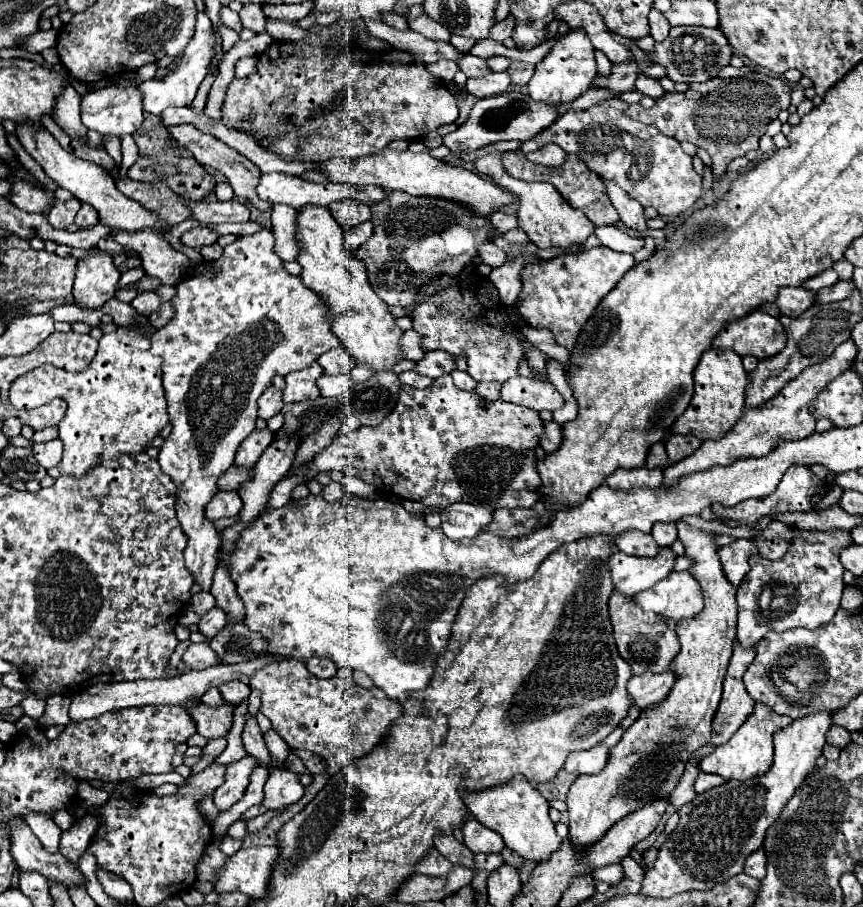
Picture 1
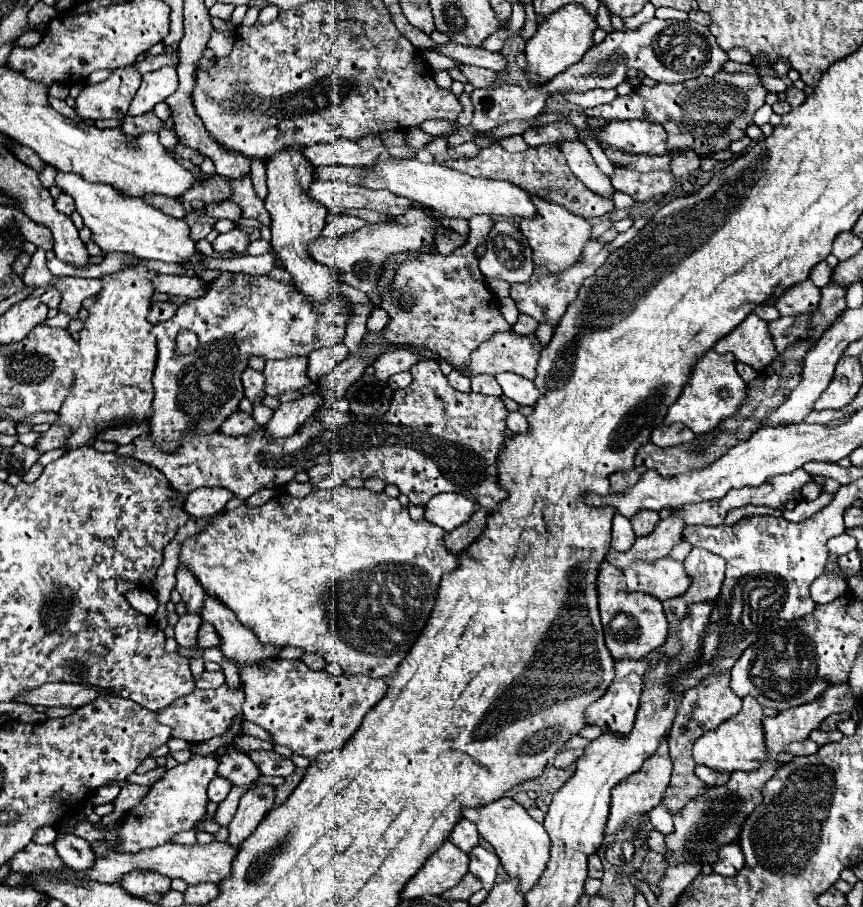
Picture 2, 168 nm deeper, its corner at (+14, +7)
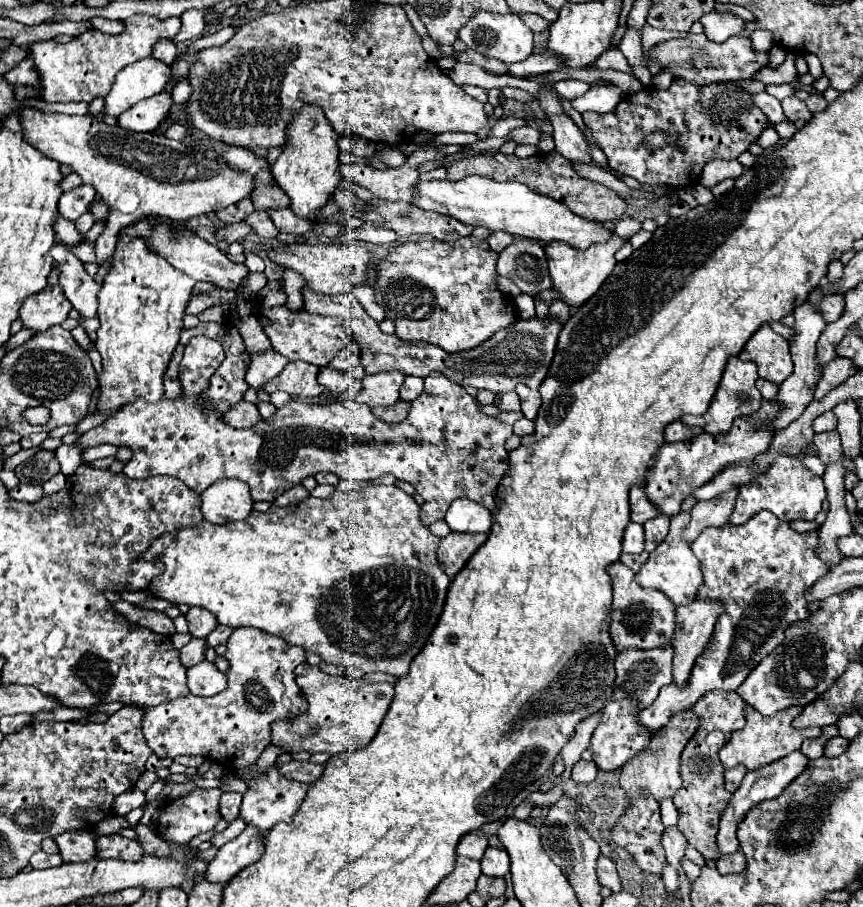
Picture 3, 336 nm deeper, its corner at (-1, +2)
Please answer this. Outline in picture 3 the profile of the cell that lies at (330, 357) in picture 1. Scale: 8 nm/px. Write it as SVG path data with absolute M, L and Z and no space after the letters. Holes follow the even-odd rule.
M349 343L337 357L333 357L329 367L337 367L345 373L351 373L353 379L363 379L365 377L365 369L363 369L361 359L359 359L359 347L355 343Z

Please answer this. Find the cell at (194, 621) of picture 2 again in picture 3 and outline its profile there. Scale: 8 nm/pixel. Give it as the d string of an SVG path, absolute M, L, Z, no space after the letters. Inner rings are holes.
M191 639L191 643L187 643L181 651L179 651L179 659L181 659L181 665L183 667L193 667L193 665L197 665L199 661L203 661L205 659L205 647L207 647L207 643L205 643L205 639Z

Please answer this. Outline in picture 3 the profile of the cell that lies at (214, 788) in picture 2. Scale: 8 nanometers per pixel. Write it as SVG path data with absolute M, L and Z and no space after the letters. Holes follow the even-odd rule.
M223 793L221 795L219 813L227 823L231 823L239 817L239 809L241 809L241 795L239 793Z

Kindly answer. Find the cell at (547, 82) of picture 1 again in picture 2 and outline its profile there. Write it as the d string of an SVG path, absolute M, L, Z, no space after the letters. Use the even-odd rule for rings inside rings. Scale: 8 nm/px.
M568 4L556 10L538 26L538 32L526 42L526 62L528 62L528 68L524 72L526 80L530 84L546 84L556 74L564 72L568 66L580 62L584 52L588 52L588 48L594 44L592 42L594 30L596 22L578 4Z

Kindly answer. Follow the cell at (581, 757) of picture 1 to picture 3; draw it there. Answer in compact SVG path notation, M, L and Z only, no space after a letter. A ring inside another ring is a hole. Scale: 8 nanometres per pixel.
M581 759L581 761L575 763L573 775L571 775L571 779L575 783L591 783L595 777L597 777L597 767L595 767L593 761L583 761Z

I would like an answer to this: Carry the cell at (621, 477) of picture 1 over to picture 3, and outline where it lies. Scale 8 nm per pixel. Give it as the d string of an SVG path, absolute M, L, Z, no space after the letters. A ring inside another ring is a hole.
M633 487L629 491L629 503L631 503L631 521L633 523L645 523L649 519L655 519L655 515L659 515L655 505L651 505L651 501L647 501L643 487Z

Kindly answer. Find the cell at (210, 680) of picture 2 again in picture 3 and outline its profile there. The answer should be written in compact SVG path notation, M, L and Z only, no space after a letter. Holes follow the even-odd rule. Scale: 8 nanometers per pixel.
M209 661L187 669L187 687L191 695L215 695L227 687L225 675Z

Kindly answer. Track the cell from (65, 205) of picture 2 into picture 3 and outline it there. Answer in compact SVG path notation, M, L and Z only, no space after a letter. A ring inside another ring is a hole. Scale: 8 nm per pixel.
M79 185L71 191L65 191L59 199L59 213L65 219L79 219L85 211L89 211L89 205L95 199L95 189L91 185Z

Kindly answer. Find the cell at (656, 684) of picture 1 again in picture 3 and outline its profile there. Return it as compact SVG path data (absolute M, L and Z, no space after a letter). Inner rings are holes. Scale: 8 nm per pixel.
M631 699L611 701L603 709L603 719L593 733L589 751L593 753L593 763L597 765L599 771L615 771L615 769L623 767L625 761L635 757L637 753L641 753L647 747L649 739L651 739L651 733L647 729L643 729L643 725L639 725L635 701L631 701Z

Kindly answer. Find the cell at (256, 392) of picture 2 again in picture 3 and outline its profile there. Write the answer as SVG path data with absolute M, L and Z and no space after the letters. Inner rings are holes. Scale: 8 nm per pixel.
M265 351L265 353L253 353L251 355L251 363L249 363L249 369L245 373L245 381L249 387L255 387L255 389L261 389L261 385L273 377L277 377L283 367L287 365L289 361L279 355L277 351Z

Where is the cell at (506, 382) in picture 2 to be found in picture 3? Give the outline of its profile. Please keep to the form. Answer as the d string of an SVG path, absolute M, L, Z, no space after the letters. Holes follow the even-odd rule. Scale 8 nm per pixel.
M517 385L517 395L521 399L521 409L523 409L523 415L527 419L533 419L541 407L541 395L533 389L527 389L525 385Z

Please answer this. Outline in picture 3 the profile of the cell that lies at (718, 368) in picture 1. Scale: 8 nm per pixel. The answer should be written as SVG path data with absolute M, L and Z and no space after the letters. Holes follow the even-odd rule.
M729 357L725 373L721 377L721 383L717 387L717 393L715 393L707 413L703 413L699 417L687 415L687 417L681 417L681 421L691 425L691 427L701 427L705 433L711 433L711 435L727 433L737 417L749 417L749 415L757 413L757 409L761 407L763 397L755 387L757 379L759 379L759 375L757 375L757 369L755 369L753 361L741 361L739 357Z

